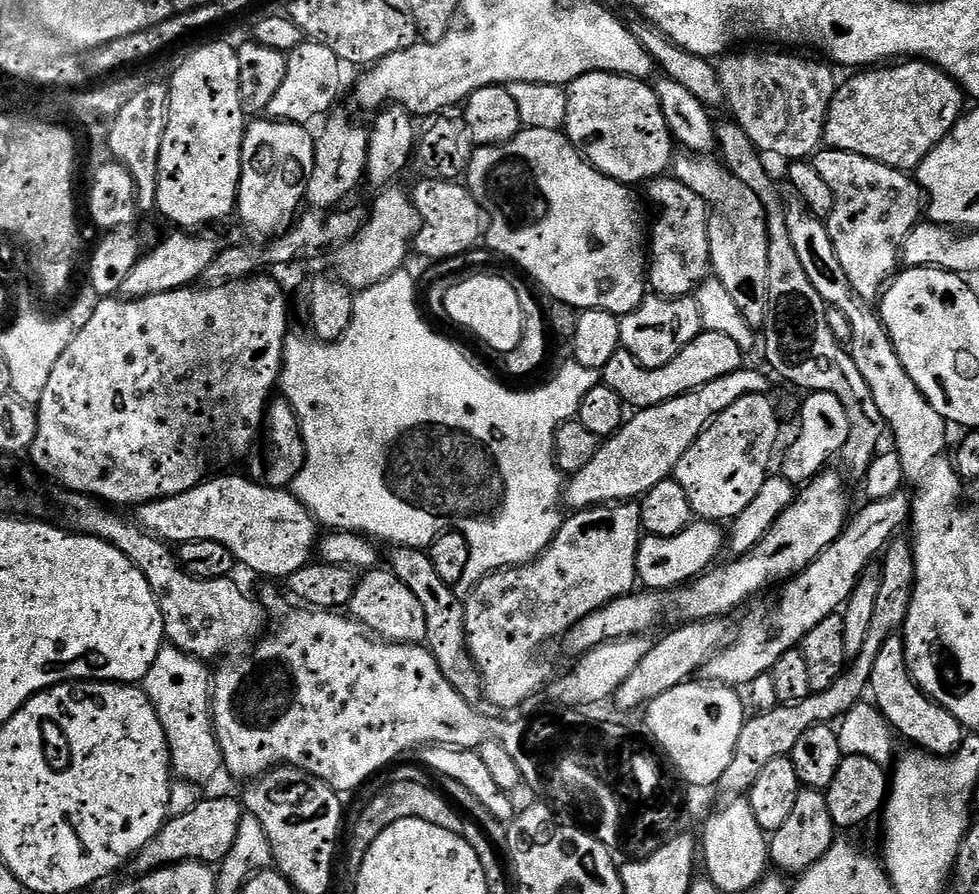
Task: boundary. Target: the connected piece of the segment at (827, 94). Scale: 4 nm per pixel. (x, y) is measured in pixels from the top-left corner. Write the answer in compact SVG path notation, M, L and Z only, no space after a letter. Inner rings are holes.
M776 52L733 54L725 55L719 61L717 72L727 107L730 106L736 123L742 126L756 148L765 155L772 154L784 158L786 162L798 162L811 157L823 141L825 119L838 87L833 67L825 61L816 62Z

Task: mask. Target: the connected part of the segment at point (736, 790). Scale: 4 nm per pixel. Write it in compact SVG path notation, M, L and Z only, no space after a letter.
M893 539L884 549L879 561L878 598L862 650L854 657L850 666L845 667L844 673L836 679L834 686L830 686L830 690L813 692L797 704L777 704L774 710L766 714L752 714L745 719L742 734L738 734L738 746L734 746L734 758L730 758L730 766L726 766L718 785L719 791L725 792L725 797L743 797L754 786L758 774L762 774L766 762L774 762L774 758L779 756L792 755L798 738L802 738L805 730L810 730L810 726L815 724L832 724L839 721L853 706L865 699L870 673L874 671L874 661L878 659L878 650L882 650L882 642L886 642L886 638L893 636L906 622L912 591L916 585L916 563L912 557L912 545L907 539L900 539Z

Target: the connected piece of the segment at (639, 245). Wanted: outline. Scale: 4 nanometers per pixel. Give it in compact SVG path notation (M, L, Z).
M524 128L515 138L506 141L504 144L489 144L480 146L472 153L472 161L468 164L466 173L466 187L472 197L482 205L486 217L486 244L493 248L500 256L513 260L522 271L528 276L533 276L538 283L544 287L547 295L566 302L571 308L577 310L602 310L613 312L615 316L622 317L626 313L634 311L641 304L646 295L646 269L650 259L650 228L644 224L644 212L636 201L636 196L631 187L626 184L619 184L616 180L610 179L598 169L589 164L580 155L580 149L572 145L572 141L560 130L538 130L537 128Z

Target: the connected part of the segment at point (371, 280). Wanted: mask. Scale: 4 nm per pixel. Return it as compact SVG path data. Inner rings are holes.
M388 186L383 189L384 192L381 194L380 197L377 198L376 202L372 206L372 212L370 208L370 215L365 219L364 225L362 226L362 230L359 232L354 239L350 242L346 242L343 246L338 249L335 253L336 256L336 269L334 269L335 275L338 277L342 283L345 284L346 287L353 289L353 290L363 290L365 288L369 288L370 286L374 286L378 282L382 282L386 278L390 278L395 274L395 272L401 271L405 267L404 259L407 258L408 252L410 256L410 249L413 247L416 235L418 234L418 230L420 229L420 215L418 214L418 210L414 206L414 202L412 201L411 195L407 191L403 192L402 189L396 188L400 186Z

